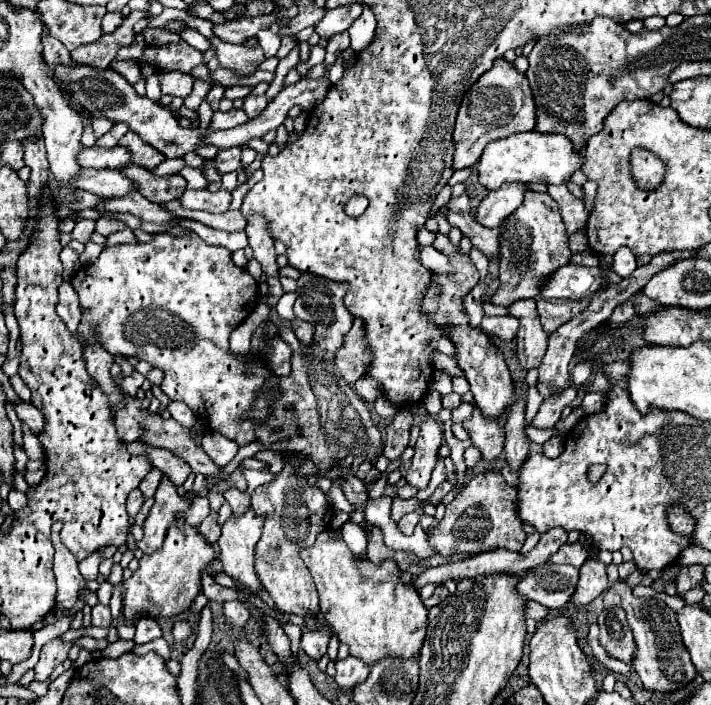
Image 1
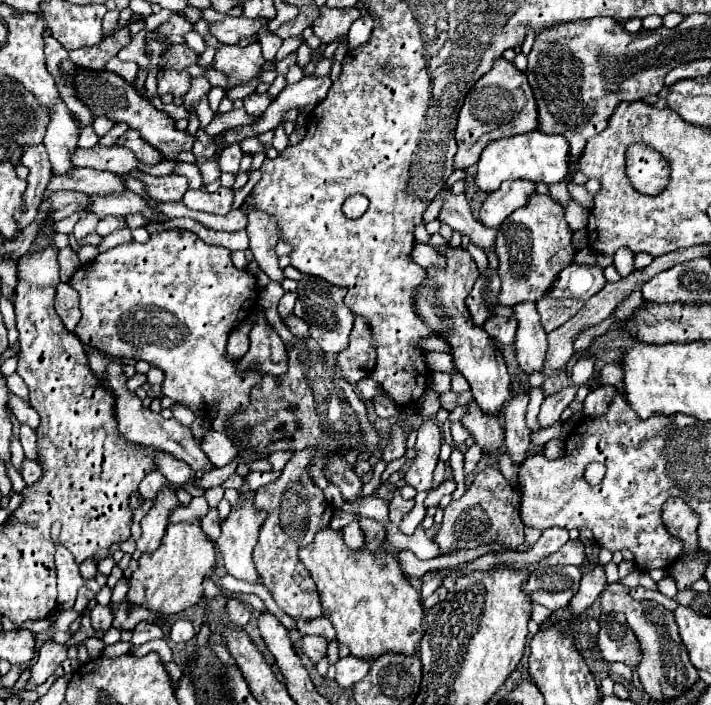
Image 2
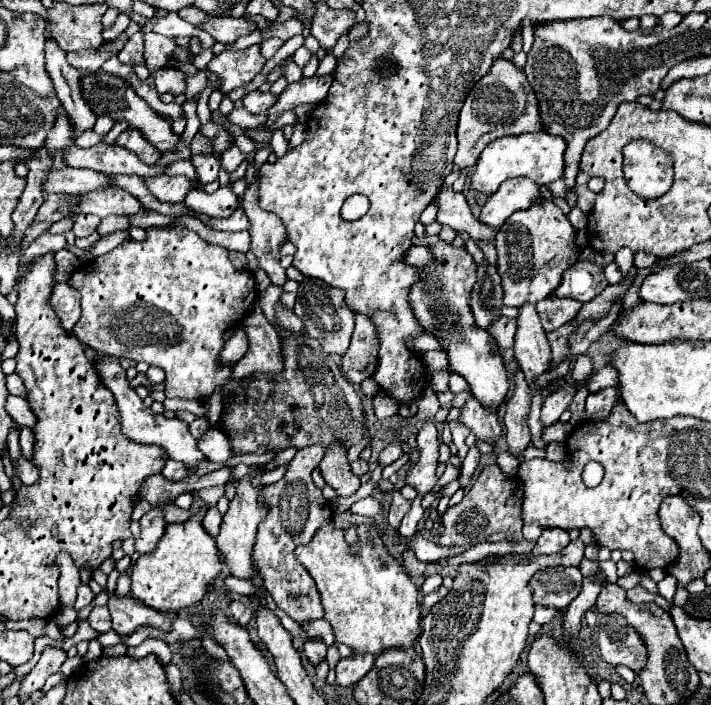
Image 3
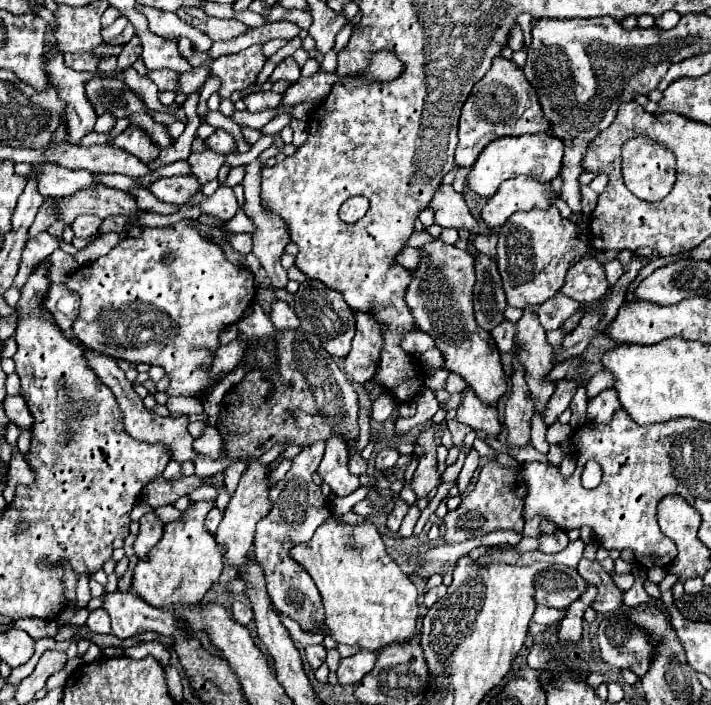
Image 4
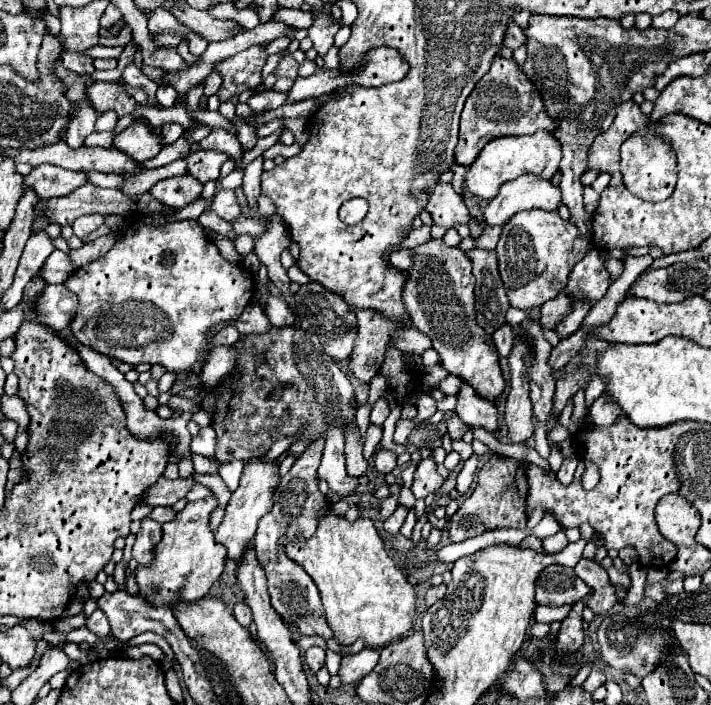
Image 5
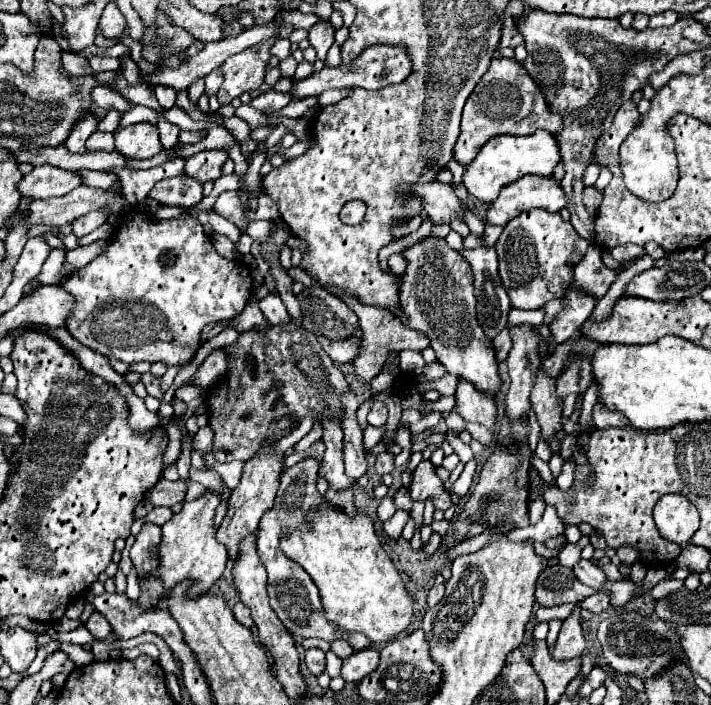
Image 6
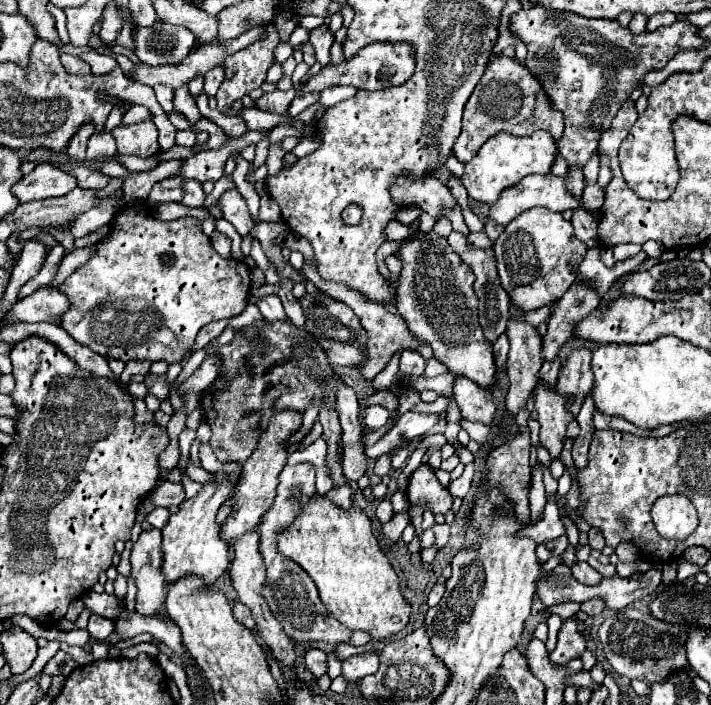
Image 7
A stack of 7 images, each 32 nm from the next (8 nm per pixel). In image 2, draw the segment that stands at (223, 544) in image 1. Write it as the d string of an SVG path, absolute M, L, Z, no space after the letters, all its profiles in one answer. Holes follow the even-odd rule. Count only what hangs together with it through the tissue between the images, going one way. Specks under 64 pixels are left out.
M244 482L242 490L240 490L240 500L238 500L236 506L232 506L228 518L222 522L222 534L216 540L216 546L218 546L220 554L222 554L222 560L224 560L224 566L226 566L228 574L232 574L234 578L252 582L252 584L258 582L258 572L256 572L254 562L252 562L252 550L256 546L256 540L258 540L260 524L266 518L266 512L256 510L256 506L254 506L254 494L256 492L250 490L248 482Z

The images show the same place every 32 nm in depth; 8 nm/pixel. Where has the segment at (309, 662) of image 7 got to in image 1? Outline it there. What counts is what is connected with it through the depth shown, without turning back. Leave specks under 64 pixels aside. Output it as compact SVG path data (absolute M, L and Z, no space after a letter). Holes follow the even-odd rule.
M306 616L306 626L308 630L302 634L302 648L304 652L312 658L312 660L320 660L324 654L326 654L326 648L328 648L328 642L330 642L330 634L328 630L320 630L320 632L314 632L312 626L314 626L314 616Z

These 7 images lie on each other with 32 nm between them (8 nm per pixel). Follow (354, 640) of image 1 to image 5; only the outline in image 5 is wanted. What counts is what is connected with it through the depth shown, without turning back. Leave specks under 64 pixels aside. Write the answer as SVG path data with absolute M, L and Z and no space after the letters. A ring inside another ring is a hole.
M328 510L318 520L318 528L310 538L298 536L296 540L284 542L284 550L318 586L326 620L338 642L352 644L364 638L368 648L380 648L410 632L416 614L414 588L386 554L370 518L362 516L356 522L348 522L344 516Z

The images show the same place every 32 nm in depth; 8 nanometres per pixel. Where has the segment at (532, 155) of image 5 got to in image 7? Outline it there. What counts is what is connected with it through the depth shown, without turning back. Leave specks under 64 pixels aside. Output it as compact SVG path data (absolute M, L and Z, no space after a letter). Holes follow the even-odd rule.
M536 130L530 136L514 136L500 132L490 136L486 144L476 152L476 156L464 164L464 174L460 180L472 200L492 206L500 198L502 190L516 186L524 176L548 174L554 156L556 156L556 142L544 130Z

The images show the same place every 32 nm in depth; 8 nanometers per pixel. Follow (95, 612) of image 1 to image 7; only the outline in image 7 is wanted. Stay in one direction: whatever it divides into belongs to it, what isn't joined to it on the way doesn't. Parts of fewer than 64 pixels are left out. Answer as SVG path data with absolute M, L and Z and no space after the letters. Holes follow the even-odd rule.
M90 616L88 632L94 640L106 640L114 632L114 620L102 616Z

